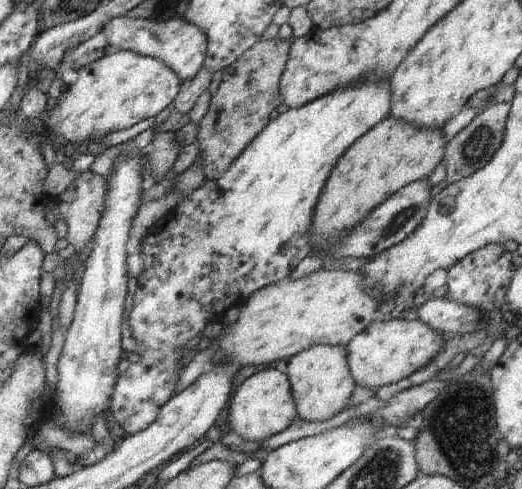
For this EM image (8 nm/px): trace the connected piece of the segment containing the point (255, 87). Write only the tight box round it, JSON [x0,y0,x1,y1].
[195,39,290,179]

